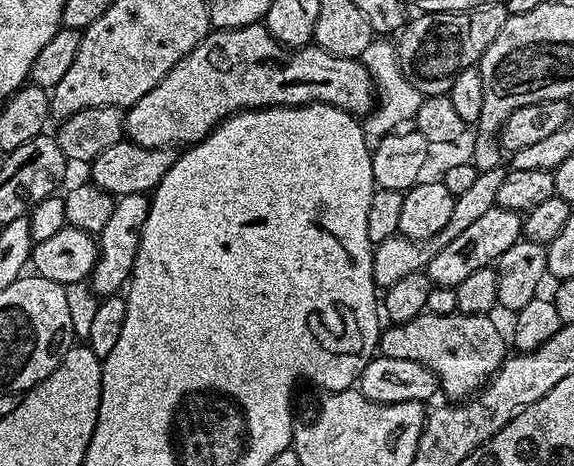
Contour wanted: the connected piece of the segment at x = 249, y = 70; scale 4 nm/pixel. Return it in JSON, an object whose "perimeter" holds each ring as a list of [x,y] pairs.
{"perimeter":[[[263,22],[251,23],[245,27],[209,30],[197,47],[158,81],[146,97],[133,107],[127,108],[124,117],[124,134],[127,142],[137,143],[146,149],[159,147],[175,148],[180,145],[199,143],[217,125],[235,115],[238,111],[257,111],[260,107],[301,107],[311,103],[334,105],[357,117],[364,117],[377,104],[377,85],[360,59],[334,57],[315,45],[289,49],[280,46],[278,40],[268,32]]]}

